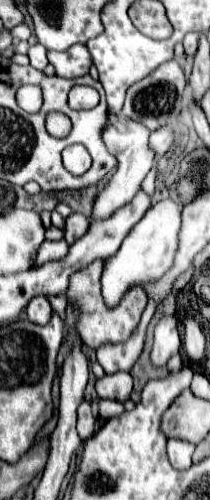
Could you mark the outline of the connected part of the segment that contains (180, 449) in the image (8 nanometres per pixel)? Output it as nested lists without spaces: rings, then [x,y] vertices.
[[[180,439],[168,441],[168,459],[174,469],[188,469],[192,465],[192,453],[194,453],[192,443],[186,443]]]

